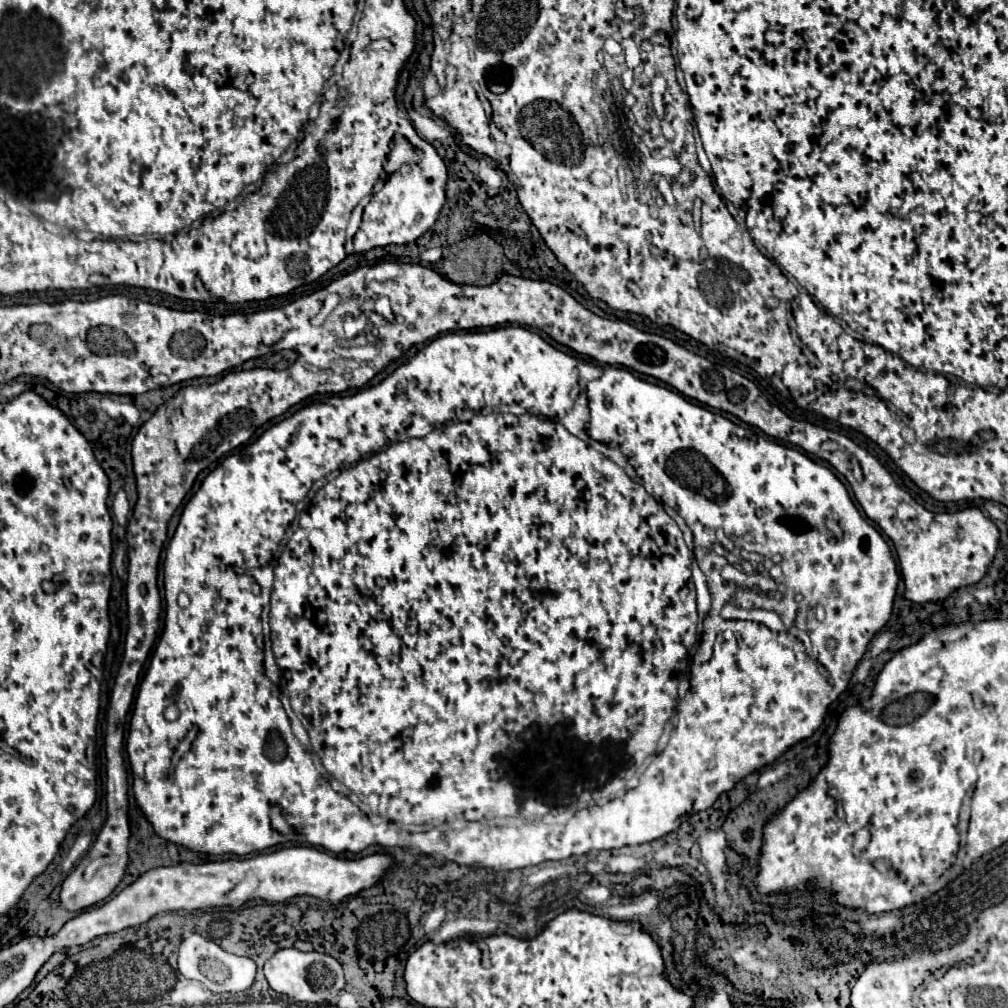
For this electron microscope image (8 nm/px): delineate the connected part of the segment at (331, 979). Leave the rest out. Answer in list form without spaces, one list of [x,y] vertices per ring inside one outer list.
[[[280,949],[264,963],[264,975],[270,987],[278,993],[292,997],[298,1003],[323,1003],[338,996],[345,987],[342,967],[336,959],[324,953],[304,953],[298,949]]]

